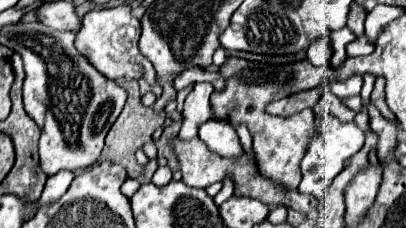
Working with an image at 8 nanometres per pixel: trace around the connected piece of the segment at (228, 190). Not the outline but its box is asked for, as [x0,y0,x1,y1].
[214,178,236,207]

